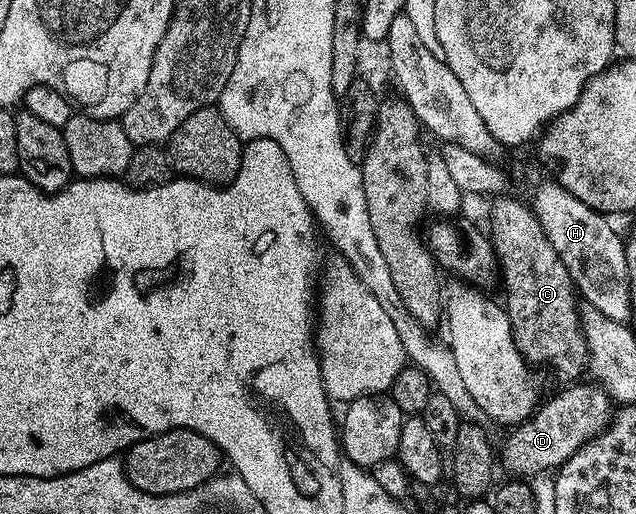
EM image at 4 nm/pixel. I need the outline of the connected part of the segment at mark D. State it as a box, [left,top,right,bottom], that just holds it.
[503,381,613,477]

